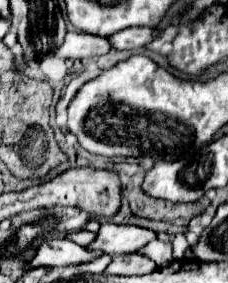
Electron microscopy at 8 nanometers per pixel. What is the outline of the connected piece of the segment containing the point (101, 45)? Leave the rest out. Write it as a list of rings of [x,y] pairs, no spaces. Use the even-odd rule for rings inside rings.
[[[67,32],[63,46],[57,50],[55,56],[69,58],[69,60],[85,60],[95,54],[107,54],[111,48],[105,38],[91,36],[85,32]]]

